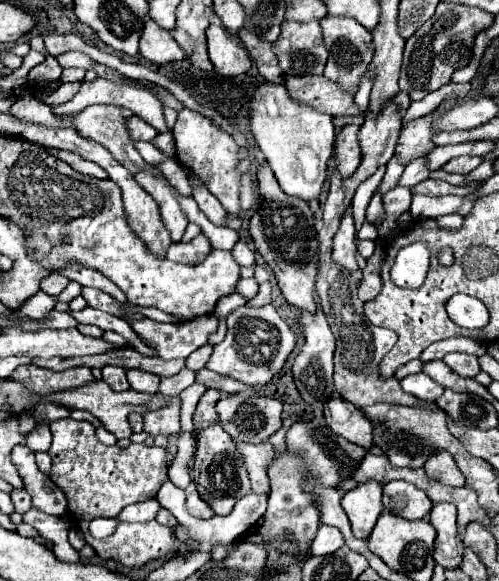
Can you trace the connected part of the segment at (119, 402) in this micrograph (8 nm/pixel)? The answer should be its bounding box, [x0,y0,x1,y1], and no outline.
[48,380,168,438]

